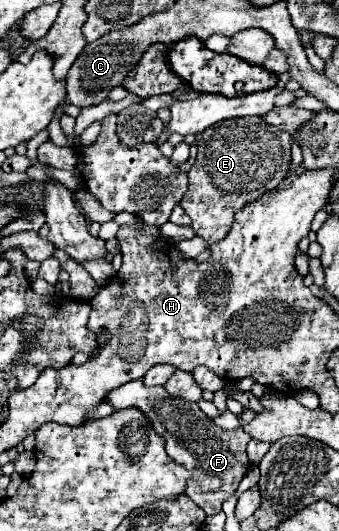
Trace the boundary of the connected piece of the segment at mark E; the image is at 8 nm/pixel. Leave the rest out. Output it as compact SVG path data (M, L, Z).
M260 116L222 120L222 124L214 124L214 128L196 134L198 154L188 172L190 186L180 206L192 218L192 228L200 238L208 244L222 240L230 230L234 214L242 206L274 190L278 186L278 176L288 176L290 140L290 134L270 128Z

